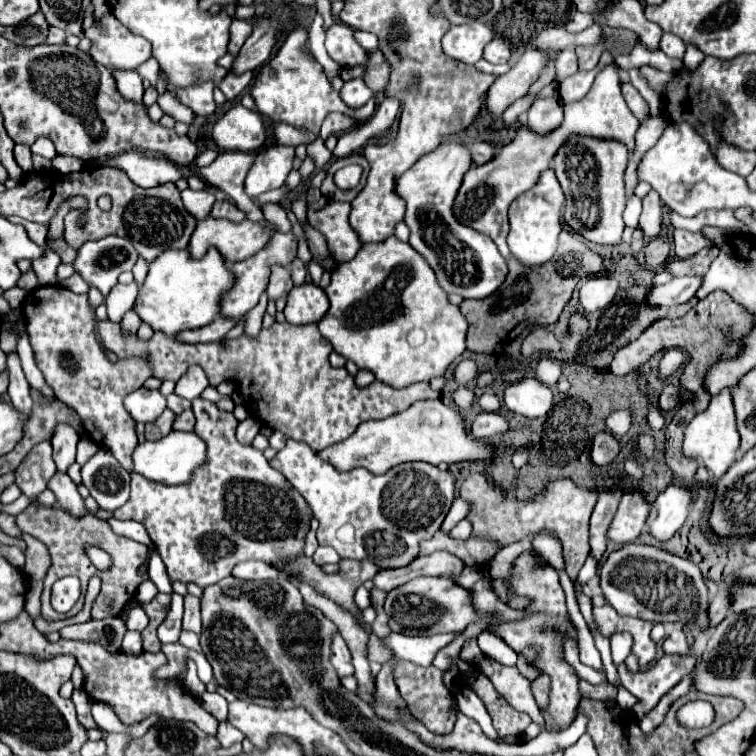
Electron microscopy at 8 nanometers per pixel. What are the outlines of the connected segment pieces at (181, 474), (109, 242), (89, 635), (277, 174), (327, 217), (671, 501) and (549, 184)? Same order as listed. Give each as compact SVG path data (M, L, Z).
M170 432L168 436L156 442L146 440L144 444L138 444L132 454L132 462L134 462L132 472L146 476L152 482L184 484L190 480L192 470L206 462L206 444L194 432Z
M106 236L84 242L72 266L88 286L98 288L106 296L118 282L118 276L124 270L130 270L136 260L138 252L130 240L120 236Z
M104 618L104 620L90 620L84 624L66 626L60 630L62 638L68 640L82 640L82 642L96 642L110 652L118 652L122 638L126 634L126 624L122 618Z
M270 144L262 148L246 174L244 192L250 198L256 198L268 190L280 188L292 170L292 160L294 160L294 146Z
M324 206L324 236L336 262L348 262L362 248L360 238L348 222L350 208L346 206Z
M686 484L668 486L666 492L658 494L656 502L650 508L646 520L646 532L660 542L670 540L684 524L690 502L692 502L692 492Z
M552 168L540 174L540 180L524 192L516 202L512 202L508 216L510 216L510 234L508 234L508 248L516 260L524 266L540 266L546 264L554 252L558 234L562 230L561 217L565 207L565 196L555 171Z

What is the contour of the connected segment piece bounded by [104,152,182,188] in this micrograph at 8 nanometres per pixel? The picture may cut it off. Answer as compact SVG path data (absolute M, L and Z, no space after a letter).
M128 152L128 154L120 154L118 158L112 158L110 162L106 162L104 166L116 166L120 170L124 170L132 182L140 184L142 188L152 188L152 186L160 186L166 182L176 182L182 172L172 166L170 162L164 160L152 160L146 156L140 156L136 152Z

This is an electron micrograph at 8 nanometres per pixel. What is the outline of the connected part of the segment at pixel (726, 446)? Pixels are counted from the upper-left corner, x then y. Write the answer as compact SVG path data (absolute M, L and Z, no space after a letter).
M722 390L718 396L714 396L704 412L698 412L692 422L688 424L684 432L684 444L682 444L682 454L686 458L692 458L696 462L702 462L702 466L714 476L720 478L730 464L736 460L736 450L740 444L740 436L736 430L736 416L734 416L734 406L732 406L732 396L728 390Z

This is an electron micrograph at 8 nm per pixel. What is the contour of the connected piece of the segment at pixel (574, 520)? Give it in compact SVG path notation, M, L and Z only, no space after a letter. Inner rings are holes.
M470 474L462 486L460 496L470 504L468 520L472 522L472 536L480 536L484 540L496 542L498 546L508 546L516 542L518 538L524 538L528 532L536 532L540 528L550 528L558 534L558 538L564 544L566 554L566 570L568 576L574 580L578 576L578 570L588 558L590 546L588 546L588 520L592 514L592 508L596 504L596 492L582 490L574 486L572 480L552 480L544 494L534 496L532 500L516 500L510 494L502 494L494 488L494 484L484 474Z

